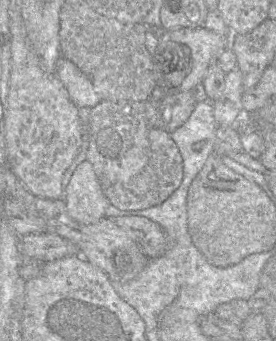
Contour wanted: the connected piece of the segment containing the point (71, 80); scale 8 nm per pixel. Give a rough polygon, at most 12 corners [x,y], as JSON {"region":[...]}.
{"region":[[62,56],[55,75],[78,108],[103,101],[90,79]]}

